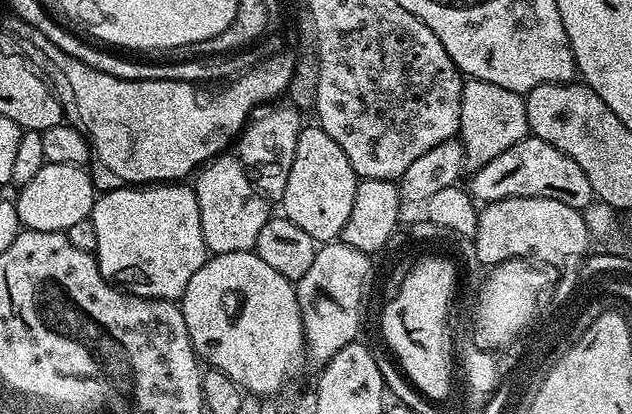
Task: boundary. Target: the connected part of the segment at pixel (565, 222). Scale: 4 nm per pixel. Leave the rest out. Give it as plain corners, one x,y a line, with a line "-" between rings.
504,198
487,204
478,213
478,229
472,238
479,262
487,266
523,257
546,266
561,265
573,261
573,256
585,257
591,251
590,243
585,215
577,208
564,206
564,202
556,202
556,198

